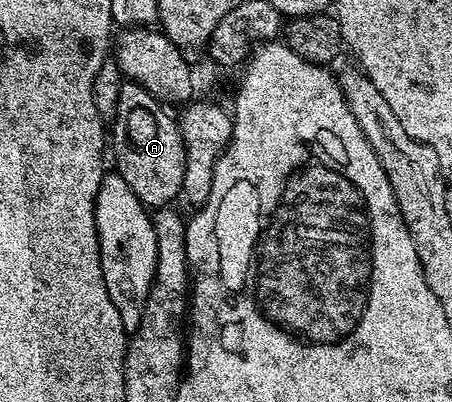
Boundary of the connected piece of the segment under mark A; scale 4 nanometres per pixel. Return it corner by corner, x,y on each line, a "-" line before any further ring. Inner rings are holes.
124,81
117,99
116,116
109,130
109,150
115,153
114,169
133,188
137,200
141,200
148,208
163,208
183,193
183,177
185,176
185,144
179,131
179,123
170,118
162,110
160,99
156,98
145,87
134,81

